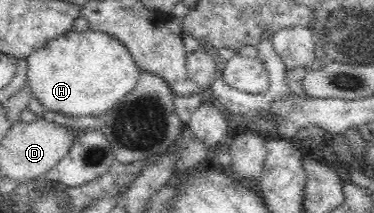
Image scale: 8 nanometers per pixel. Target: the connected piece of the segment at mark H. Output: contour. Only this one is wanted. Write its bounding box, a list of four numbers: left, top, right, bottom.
[26,30,140,118]

